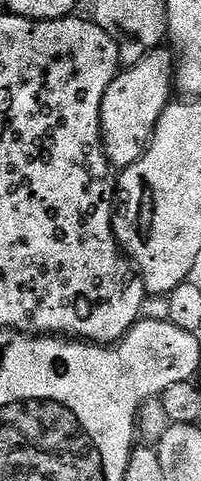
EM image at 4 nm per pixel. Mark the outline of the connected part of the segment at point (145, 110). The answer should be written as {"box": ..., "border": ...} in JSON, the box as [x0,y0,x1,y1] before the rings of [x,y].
{"box":[101,47,175,170],"border":[[[168,47],[165,48],[153,48],[143,53],[126,72],[125,69],[118,71],[111,86],[107,86],[107,94],[103,94],[101,147],[114,169],[128,170],[133,167],[133,163],[145,153],[159,118],[174,99],[175,56]]]}

